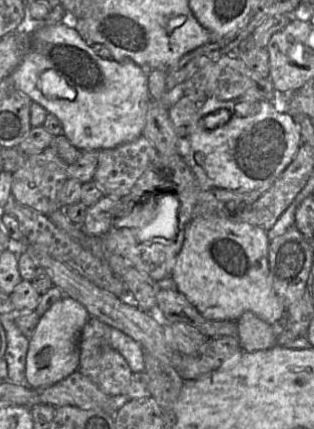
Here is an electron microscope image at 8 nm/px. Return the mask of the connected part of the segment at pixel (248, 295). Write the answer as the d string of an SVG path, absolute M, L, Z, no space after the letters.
M218 216L196 217L185 229L185 239L171 278L176 283L177 291L184 294L208 320L237 321L244 312L251 311L272 325L286 315L286 308L273 289L269 272L269 243L267 231L261 227Z

